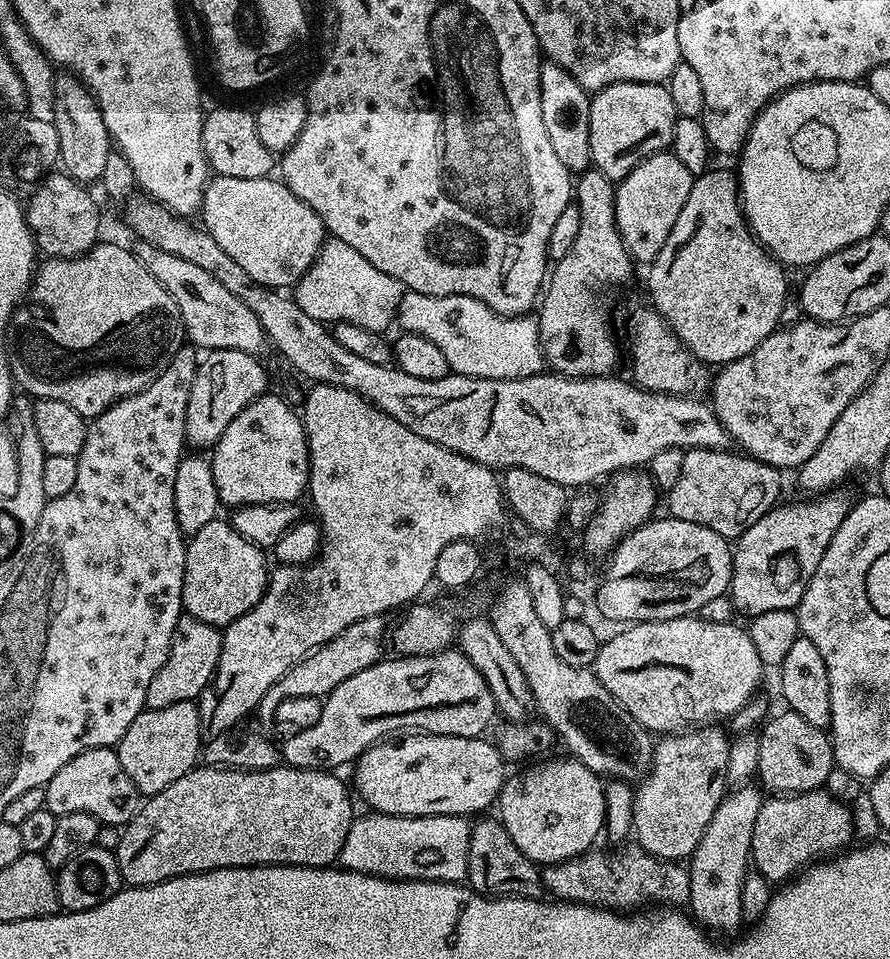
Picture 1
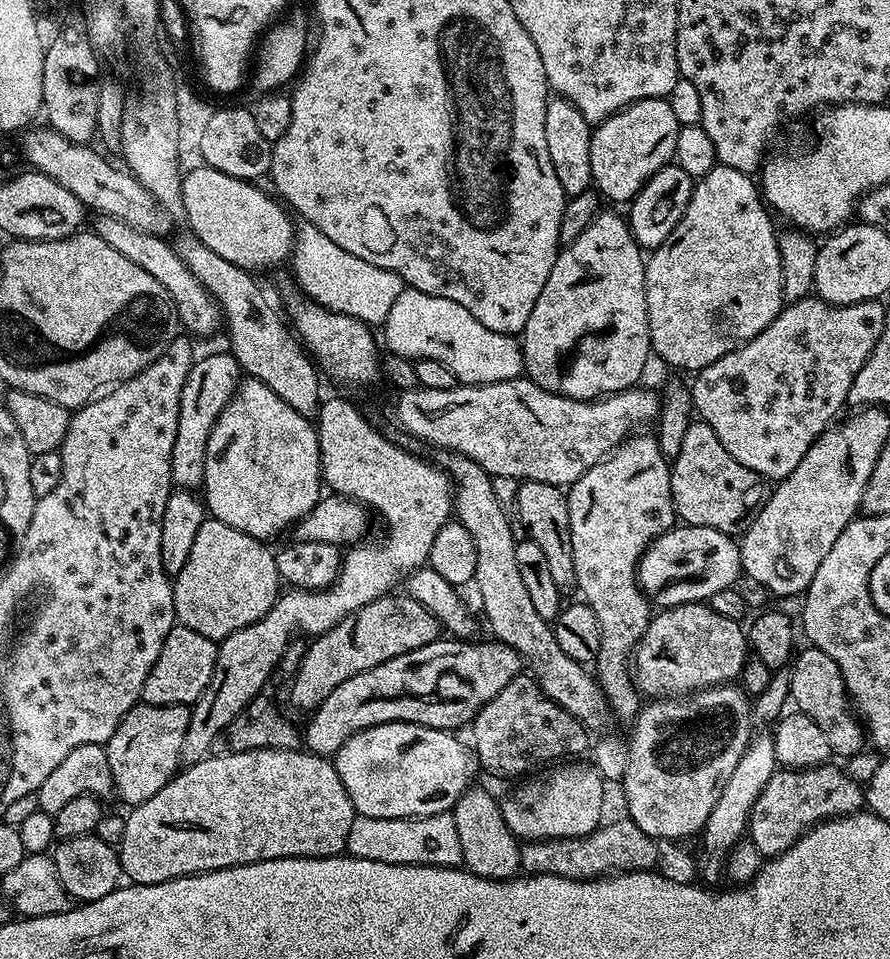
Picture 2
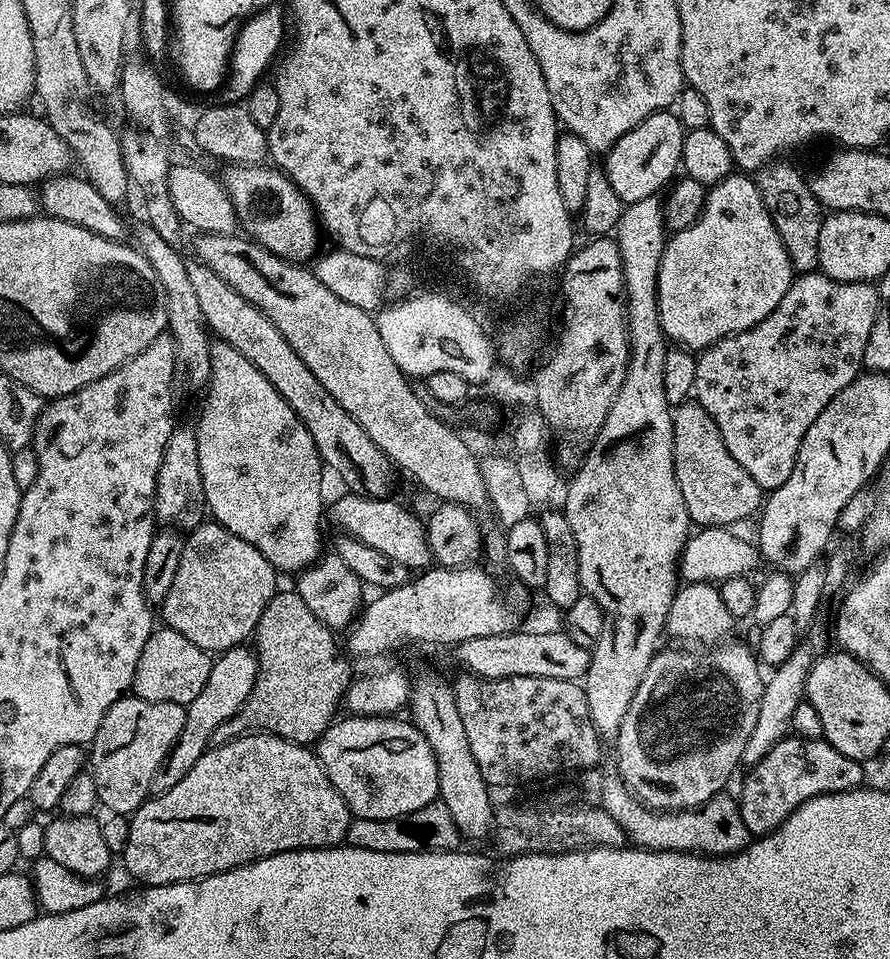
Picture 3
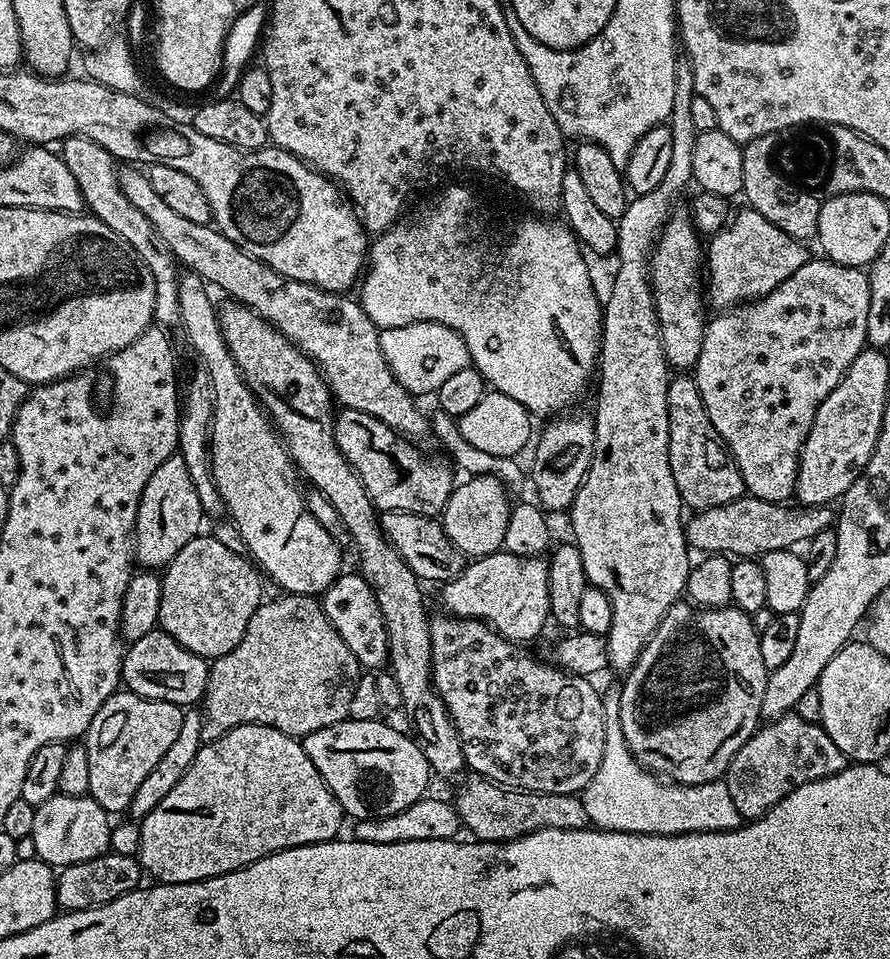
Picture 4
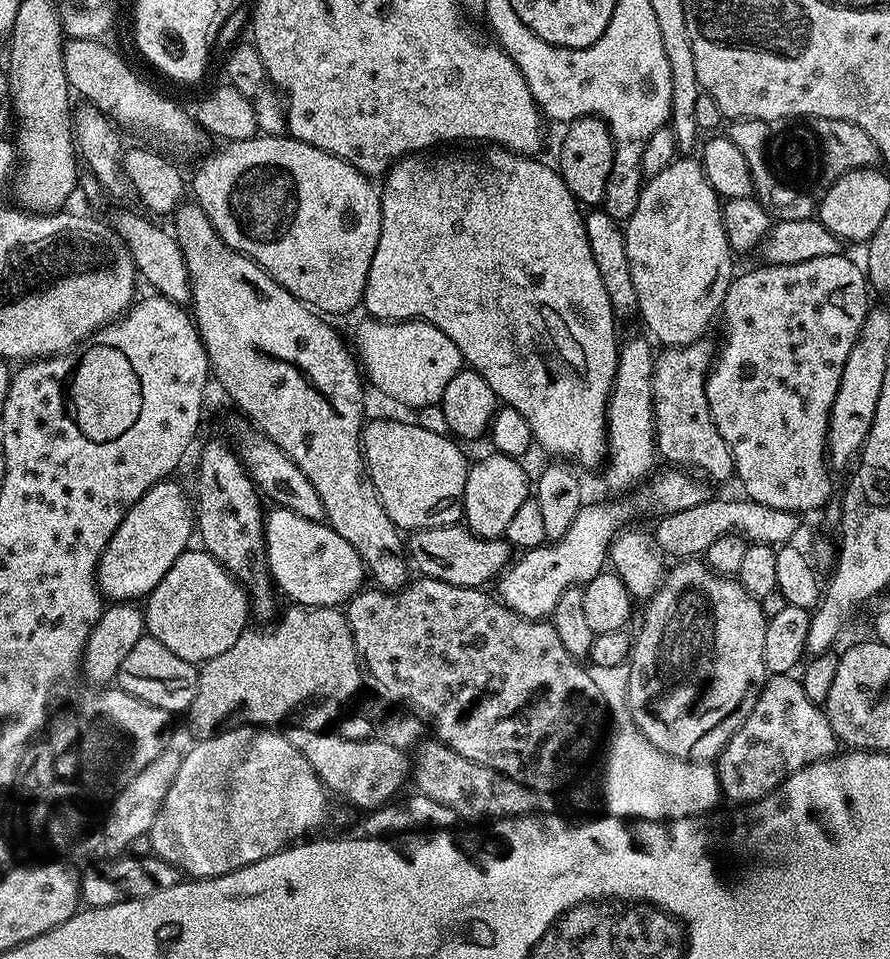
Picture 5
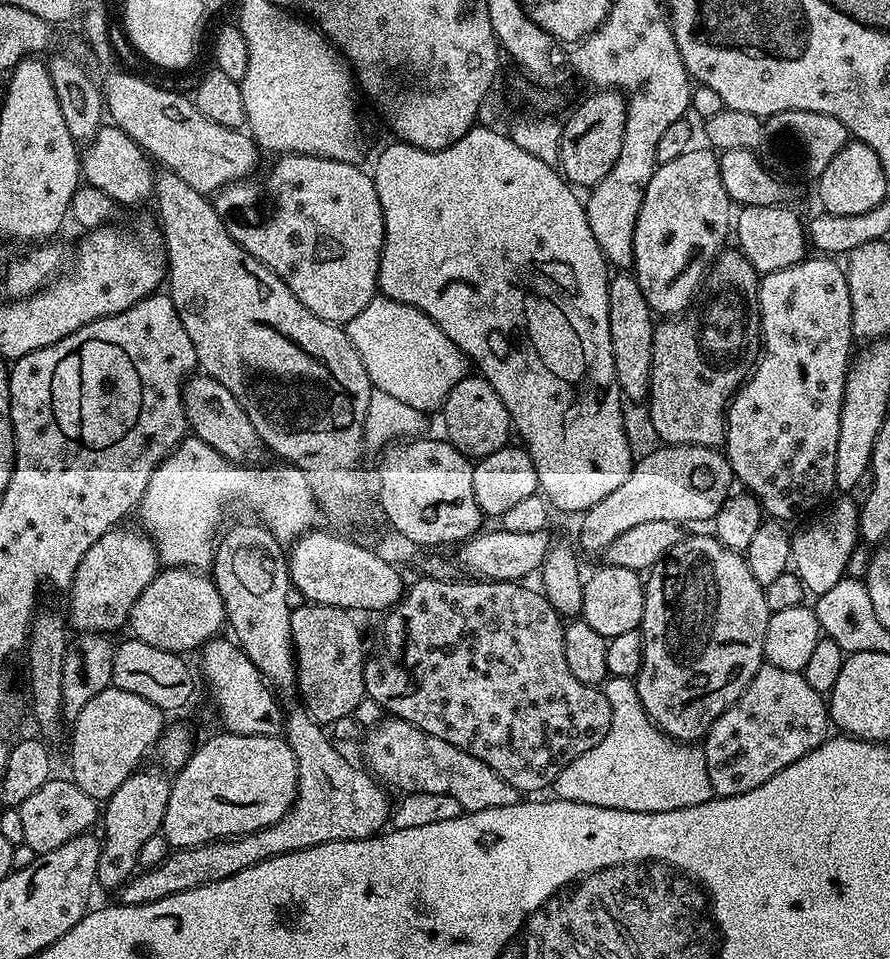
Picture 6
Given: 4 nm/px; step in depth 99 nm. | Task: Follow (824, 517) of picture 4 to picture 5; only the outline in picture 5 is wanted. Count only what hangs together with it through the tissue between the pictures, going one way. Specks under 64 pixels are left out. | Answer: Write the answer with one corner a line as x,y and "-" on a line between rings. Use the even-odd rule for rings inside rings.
710,498
698,506
690,506
690,510
678,510
667,513
664,520
654,528
655,546
665,557
671,558
700,558
705,550
718,542
718,538
733,534
744,537
753,544
770,544
784,546
800,528
801,517
795,512
774,510
770,506
762,506
747,498
740,500
716,500

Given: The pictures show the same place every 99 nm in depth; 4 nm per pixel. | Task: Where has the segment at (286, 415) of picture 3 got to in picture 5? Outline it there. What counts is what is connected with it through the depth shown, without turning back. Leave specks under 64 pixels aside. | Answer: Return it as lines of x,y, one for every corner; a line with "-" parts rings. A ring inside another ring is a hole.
116,212
110,219
110,227
118,238
132,251
132,260
141,277
148,279
149,289
165,296
170,302
187,305
192,298
192,288
188,284
188,271
184,255
180,250
175,235
156,224
151,224
144,216
136,212
-
272,508
264,521
264,556
273,585
289,596
292,604
340,608
366,584
366,569
358,550
327,523
302,518
294,510

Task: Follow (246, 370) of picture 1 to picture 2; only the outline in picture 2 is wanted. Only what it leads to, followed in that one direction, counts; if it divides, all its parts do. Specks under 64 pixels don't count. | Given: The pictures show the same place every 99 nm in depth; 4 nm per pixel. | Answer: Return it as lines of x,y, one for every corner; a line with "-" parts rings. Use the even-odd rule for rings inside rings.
231,351
216,352
213,356
204,356
195,361
186,378
186,386
182,386
182,398
178,406
178,434
174,434
174,450
170,454
170,470
172,471
172,483
180,490
196,490
203,485
204,471
206,470
206,446
210,442
210,430
214,430
214,422
222,414
222,410
230,402
230,398
236,393
236,387
240,385
242,369

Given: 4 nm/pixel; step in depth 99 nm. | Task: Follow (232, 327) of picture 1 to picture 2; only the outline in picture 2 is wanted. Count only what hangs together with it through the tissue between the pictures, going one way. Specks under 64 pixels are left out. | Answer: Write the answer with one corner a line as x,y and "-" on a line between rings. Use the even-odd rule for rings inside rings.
100,214
95,218
97,220
94,231
102,238
102,242
106,242
106,246
114,246
114,250
118,250
118,254
130,258
130,262
134,262
134,266
142,266
142,270
146,270
146,274
154,274
154,278
158,278
158,282
162,282
162,286
170,294
172,305
176,308
177,321
183,327
185,324
189,328
187,331
193,337
212,336
216,331
221,331
222,313
215,297
191,273
186,263
177,254
175,247
171,243
167,244
169,241
165,237
155,236
144,230
134,230
134,226
130,226
130,222
122,222
114,216

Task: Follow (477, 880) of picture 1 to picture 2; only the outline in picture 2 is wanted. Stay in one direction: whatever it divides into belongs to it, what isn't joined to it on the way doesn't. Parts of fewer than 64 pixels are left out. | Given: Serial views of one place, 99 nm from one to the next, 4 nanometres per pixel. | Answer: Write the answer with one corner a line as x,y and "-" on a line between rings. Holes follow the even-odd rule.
479,786
463,792
451,810
454,826
458,826
458,843
462,846
463,867
475,876
491,880
511,880
521,871
518,840
507,828
500,809
501,801

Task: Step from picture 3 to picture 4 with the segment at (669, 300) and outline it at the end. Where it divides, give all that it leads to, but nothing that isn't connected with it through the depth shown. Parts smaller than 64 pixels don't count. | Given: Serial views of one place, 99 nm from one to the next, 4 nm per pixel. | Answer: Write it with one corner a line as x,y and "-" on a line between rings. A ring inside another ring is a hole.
752,207
742,208
706,244
706,296
716,310
727,310
737,304
759,300
786,282
798,266
810,259
809,245
805,241
795,240
784,233

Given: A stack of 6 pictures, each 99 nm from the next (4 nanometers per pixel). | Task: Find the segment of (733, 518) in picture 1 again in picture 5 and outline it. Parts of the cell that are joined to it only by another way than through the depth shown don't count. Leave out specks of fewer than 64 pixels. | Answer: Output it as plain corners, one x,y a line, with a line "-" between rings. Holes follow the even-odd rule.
701,338
681,348
665,347
664,353
655,357
652,365
652,405
656,419
656,451
672,463
669,465
699,474
705,481
731,481
734,469
730,446
726,446
722,434
718,434
718,426
714,426
708,402
704,399
704,383
714,363
713,357
708,357
706,341

